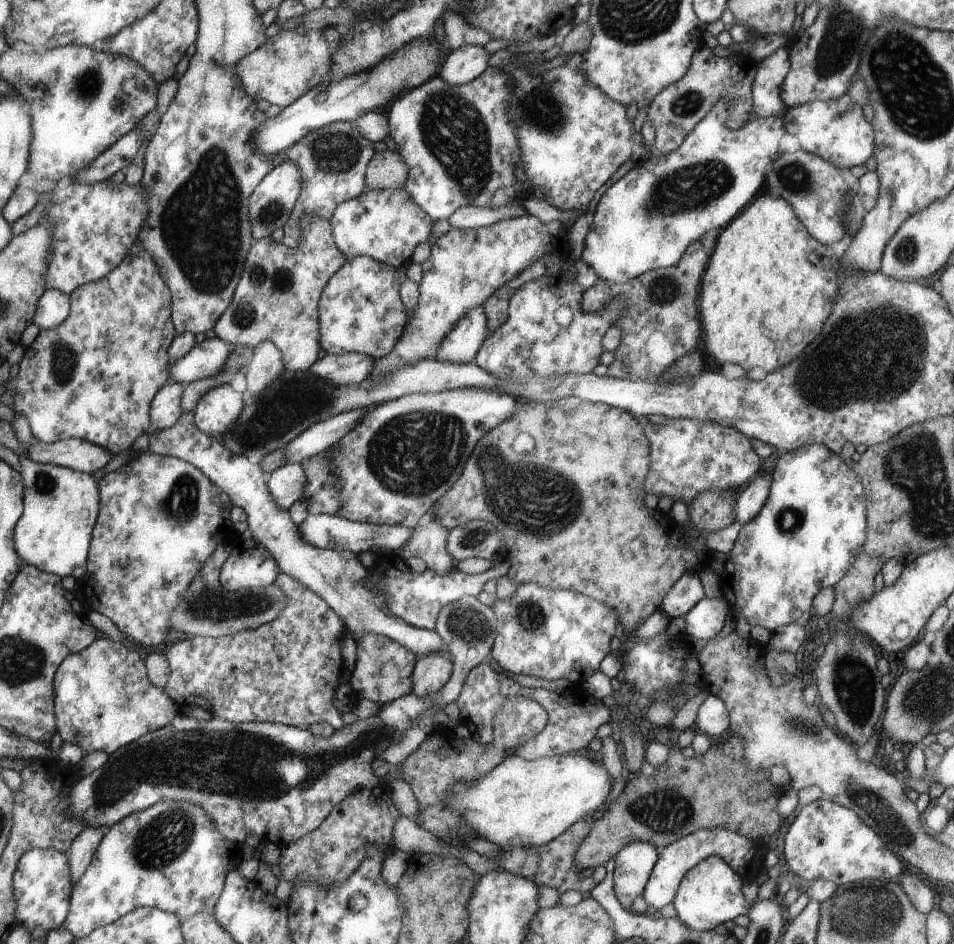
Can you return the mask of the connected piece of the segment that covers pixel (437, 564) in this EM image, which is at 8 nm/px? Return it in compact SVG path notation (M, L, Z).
M434 509L415 528L417 532L414 533L413 540L397 549L396 554L406 562L410 557L422 558L427 569L434 570L434 574L446 576L452 573L456 562L448 548L449 531L438 522Z

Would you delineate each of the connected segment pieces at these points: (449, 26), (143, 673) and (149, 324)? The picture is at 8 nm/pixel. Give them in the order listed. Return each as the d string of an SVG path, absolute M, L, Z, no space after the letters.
M453 11L443 14L443 21L445 37L442 42L450 52L468 45L485 47L492 40L484 30L471 27L460 14Z
M101 635L93 645L72 654L62 662L62 670L58 670L58 686L53 688L58 690L57 733L63 742L80 746L86 754L98 750L107 755L114 754L138 738L170 725L181 713L181 707L148 678L148 668L144 666L138 652L108 640L105 635Z
M135 244L129 251L125 261L121 263L107 277L101 281L92 282L83 285L73 294L69 295L72 300L72 313L66 318L66 321L58 328L45 330L40 329L39 337L34 338L34 342L24 350L24 358L19 363L20 372L14 382L14 407L13 410L20 412L29 421L32 434L35 439L44 443L59 442L68 438L81 439L97 446L108 448L113 455L125 454L132 452L134 441L143 434L149 435L153 432L152 416L150 415L150 406L153 399L165 387L170 378L170 367L172 363L169 359L169 347L173 345L174 326L170 320L171 294L168 286L164 283L157 262L150 252L146 252L140 244Z

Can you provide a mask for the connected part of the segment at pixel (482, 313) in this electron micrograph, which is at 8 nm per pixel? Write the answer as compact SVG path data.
M476 306L469 314L464 314L457 326L446 334L445 341L438 346L436 357L442 362L470 363L485 345L489 334L485 306Z

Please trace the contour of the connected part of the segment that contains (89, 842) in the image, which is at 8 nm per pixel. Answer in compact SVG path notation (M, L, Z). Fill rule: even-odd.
M88 826L73 842L67 851L70 858L70 871L72 872L72 885L76 884L92 865L96 855L94 852L101 845L104 837L102 826Z

